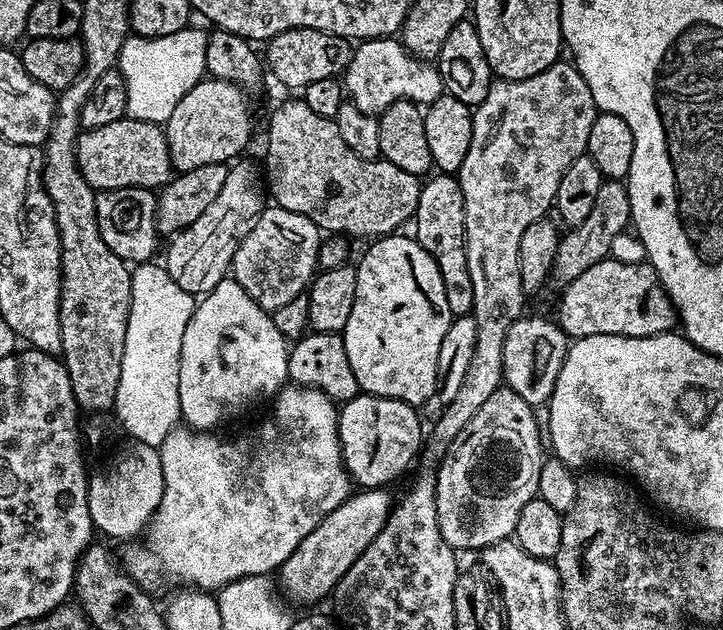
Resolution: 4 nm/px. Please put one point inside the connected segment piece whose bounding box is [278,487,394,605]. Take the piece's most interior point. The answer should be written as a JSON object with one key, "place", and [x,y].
{"place":[310,574]}

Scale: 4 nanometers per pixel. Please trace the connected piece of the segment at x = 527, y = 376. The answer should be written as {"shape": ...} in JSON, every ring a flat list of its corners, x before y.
{"shape":[[525,314,510,326,506,334,506,346,502,350,504,363,504,384,533,406,547,405,554,394,558,374,568,353,570,337,560,329,559,323,543,320,540,316]]}

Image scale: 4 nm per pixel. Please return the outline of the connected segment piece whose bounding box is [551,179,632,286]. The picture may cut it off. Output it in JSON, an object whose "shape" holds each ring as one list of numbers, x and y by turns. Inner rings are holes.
{"shape":[[605,179,604,185,595,195,593,208,586,222,575,225,571,230,565,231,560,238,558,254,554,254,554,266,552,267,551,279,557,280,560,286,574,282,578,274,590,270,600,260,609,259,610,246,613,239,622,234,629,227,632,218,630,210,630,198,624,180]]}

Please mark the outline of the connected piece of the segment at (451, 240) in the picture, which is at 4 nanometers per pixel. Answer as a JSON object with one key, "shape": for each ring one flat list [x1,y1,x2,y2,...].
{"shape":[[436,174,421,183,415,224,414,238,422,250,426,250,426,254,438,262,438,274,442,274,446,303,450,305,453,317,469,315,474,302,474,286,470,286,470,266,466,266,464,203,460,182,455,175]]}

